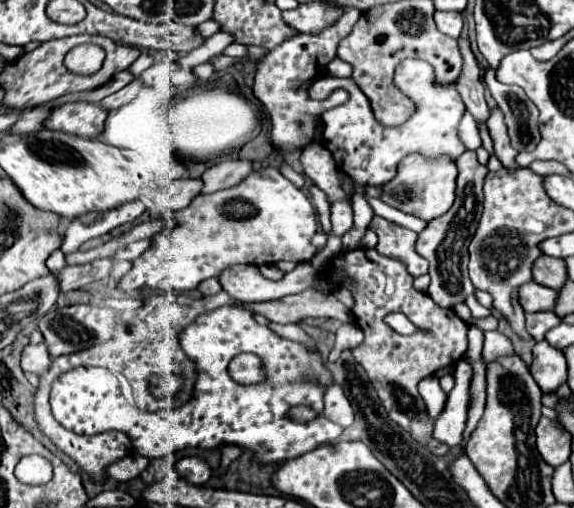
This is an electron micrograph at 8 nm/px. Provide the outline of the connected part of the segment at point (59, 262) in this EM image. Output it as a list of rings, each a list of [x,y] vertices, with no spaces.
[[[56,250],[48,260],[46,260],[46,266],[50,268],[50,272],[60,272],[64,266],[66,266],[66,256],[60,252],[60,250]]]

